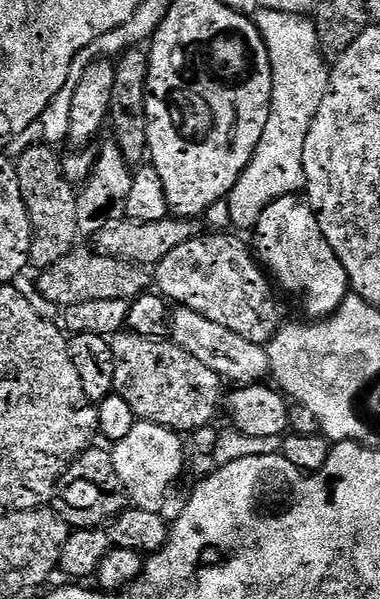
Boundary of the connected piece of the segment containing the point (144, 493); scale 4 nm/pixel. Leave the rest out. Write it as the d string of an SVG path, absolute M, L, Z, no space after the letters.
M138 420L132 427L131 432L123 439L117 441L112 448L112 465L116 478L123 480L136 498L137 496L142 498L140 499L142 502L149 505L157 505L157 502L163 500L168 495L169 489L183 471L185 445L182 439L184 438L178 432L169 430L165 426Z

